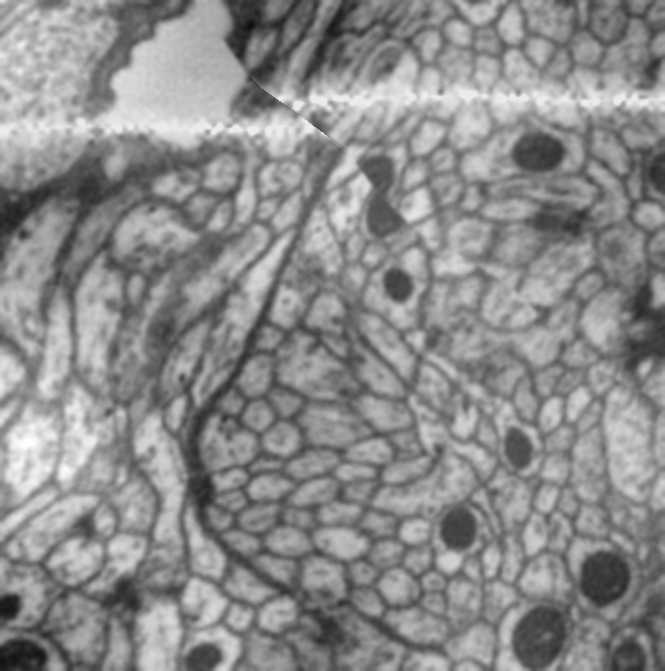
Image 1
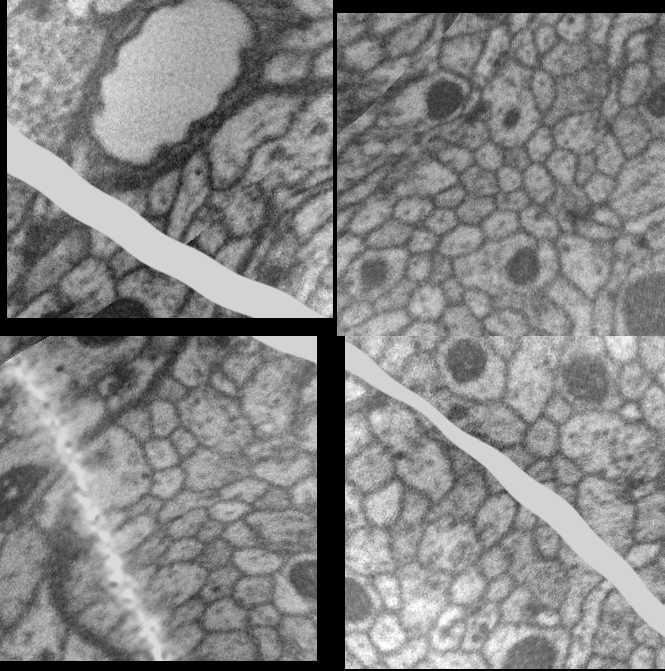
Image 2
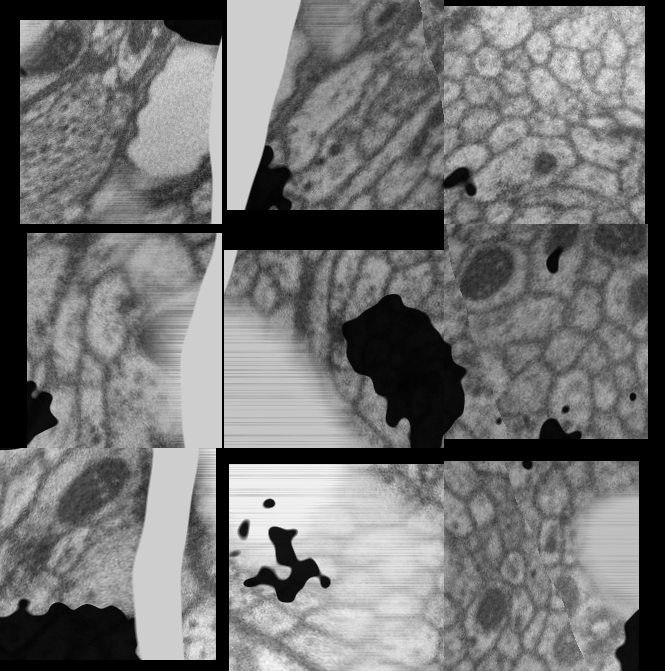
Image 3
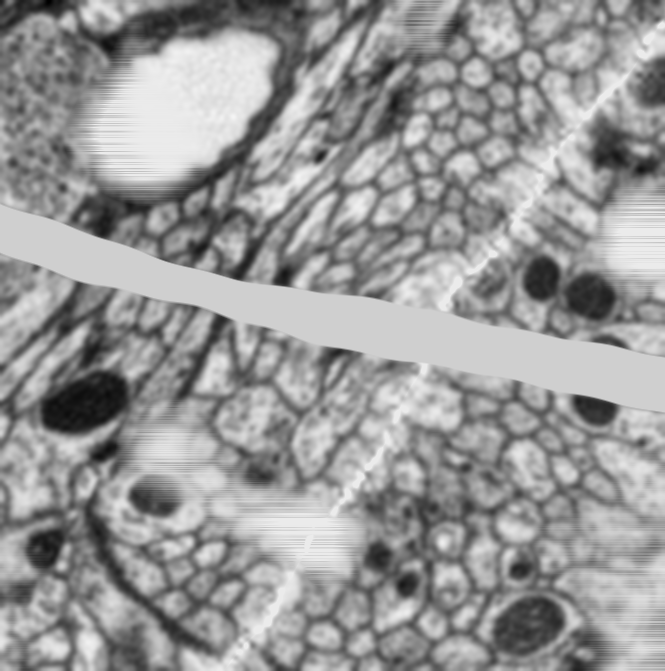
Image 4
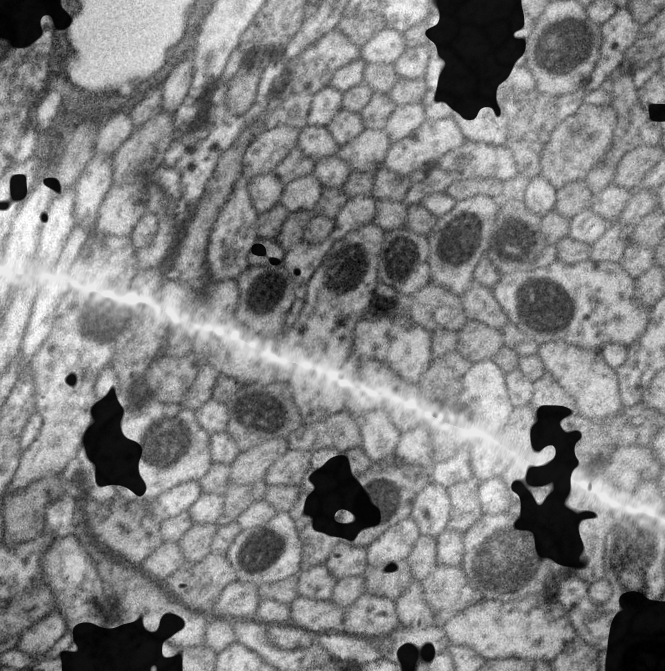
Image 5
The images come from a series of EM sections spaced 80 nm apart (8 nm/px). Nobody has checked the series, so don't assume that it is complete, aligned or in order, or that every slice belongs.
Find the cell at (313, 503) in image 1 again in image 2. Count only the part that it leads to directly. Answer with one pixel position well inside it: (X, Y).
(187, 526)

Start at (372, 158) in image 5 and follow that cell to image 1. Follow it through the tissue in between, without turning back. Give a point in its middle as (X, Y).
(471, 127)

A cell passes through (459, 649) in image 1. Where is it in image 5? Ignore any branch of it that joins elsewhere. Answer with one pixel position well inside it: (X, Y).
(413, 610)

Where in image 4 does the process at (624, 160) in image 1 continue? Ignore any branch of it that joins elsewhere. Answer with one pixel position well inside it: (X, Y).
(589, 177)

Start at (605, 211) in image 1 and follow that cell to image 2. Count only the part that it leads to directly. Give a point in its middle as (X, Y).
(579, 310)

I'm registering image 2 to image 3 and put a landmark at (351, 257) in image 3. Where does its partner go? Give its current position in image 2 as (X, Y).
(321, 209)

